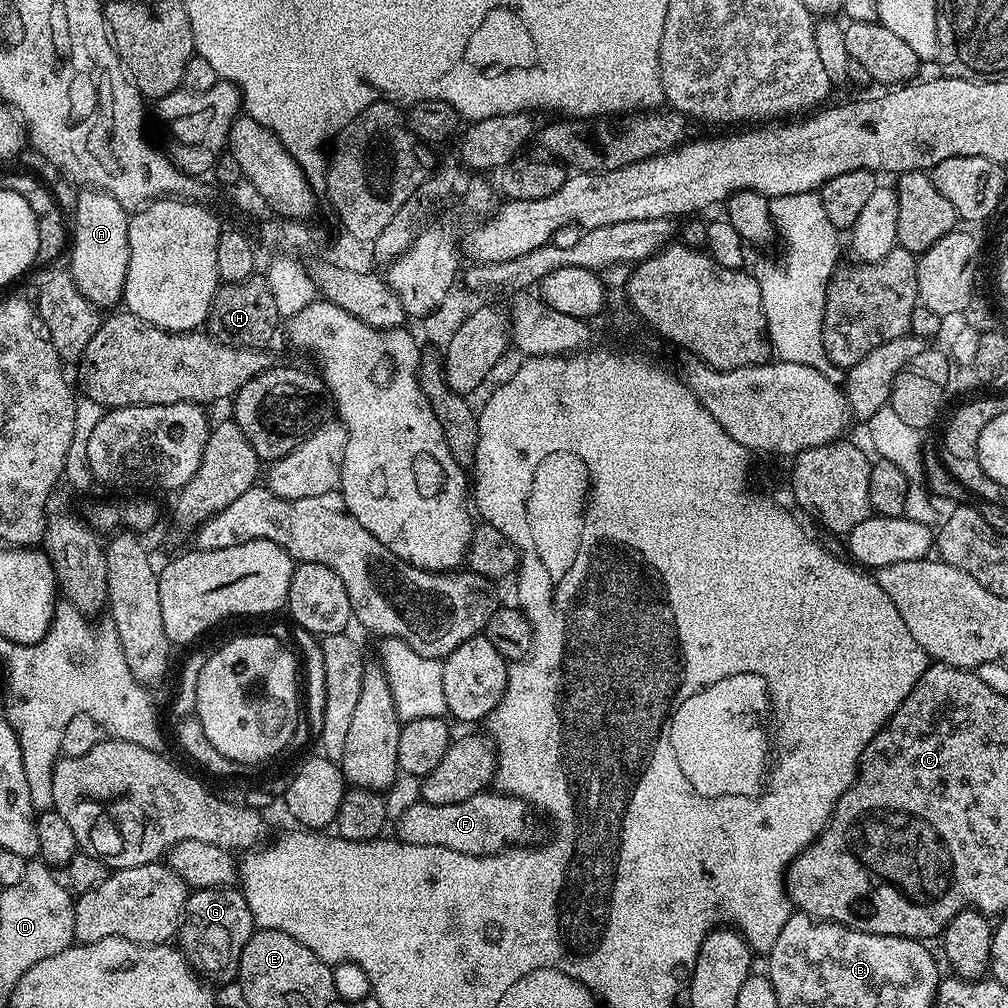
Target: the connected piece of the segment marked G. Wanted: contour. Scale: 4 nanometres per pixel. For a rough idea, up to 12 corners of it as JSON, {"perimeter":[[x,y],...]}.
{"perimeter":[[232,886],[197,888],[178,947],[201,977],[235,981],[253,931]]}

